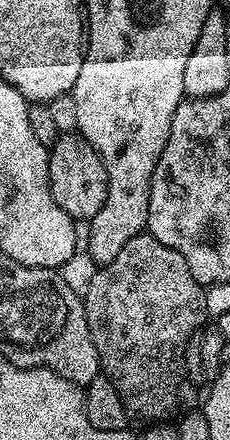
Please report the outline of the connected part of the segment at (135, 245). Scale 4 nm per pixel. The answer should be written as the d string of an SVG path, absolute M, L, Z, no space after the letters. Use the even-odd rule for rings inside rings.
M146 231L138 233L133 239L129 239L129 243L125 243L125 247L121 247L121 251L107 265L96 268L89 287L81 294L83 310L85 311L85 319L89 327L89 335L93 339L93 343L97 347L97 355L99 356L99 368L102 376L108 377L113 383L113 387L117 387L117 395L121 395L123 405L126 407L128 414L132 418L140 417L143 423L159 423L171 412L177 409L177 391L181 380L181 374L185 369L185 354L191 344L191 338L200 332L199 324L205 318L205 310L207 307L207 294L204 286L199 284L197 279L193 279L193 275L189 271L189 267L185 263L185 259L177 252L173 251L173 247L165 247L165 243L161 243L153 234Z

